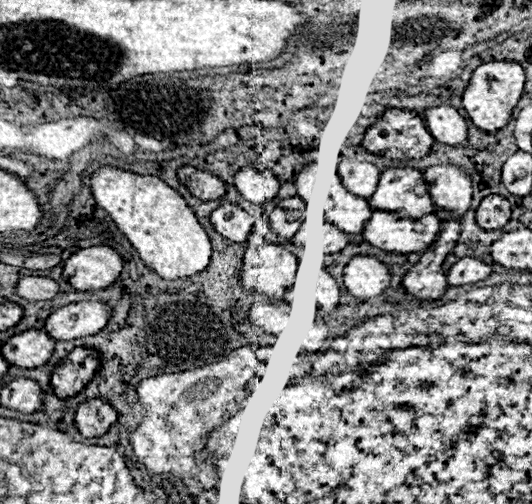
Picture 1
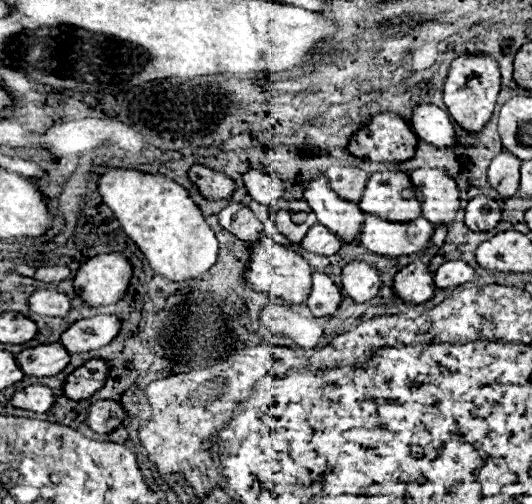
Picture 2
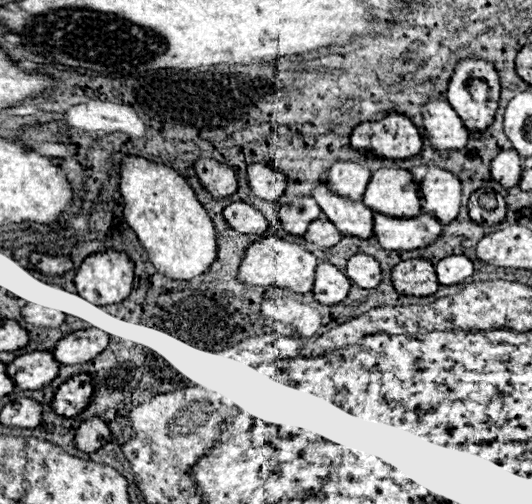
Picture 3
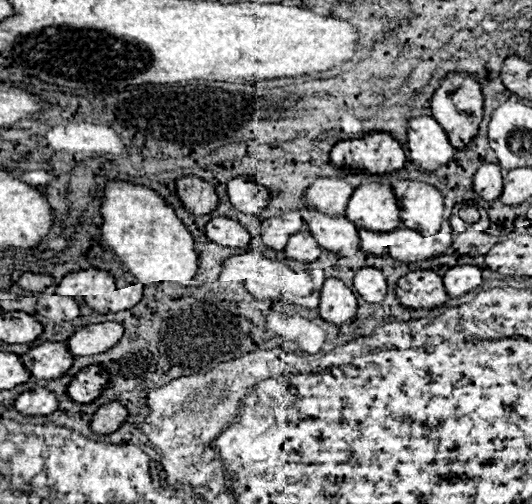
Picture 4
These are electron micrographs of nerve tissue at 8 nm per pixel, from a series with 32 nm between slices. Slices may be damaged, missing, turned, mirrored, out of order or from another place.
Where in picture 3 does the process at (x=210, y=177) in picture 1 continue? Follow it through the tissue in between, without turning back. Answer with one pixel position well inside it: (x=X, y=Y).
(x=220, y=180)

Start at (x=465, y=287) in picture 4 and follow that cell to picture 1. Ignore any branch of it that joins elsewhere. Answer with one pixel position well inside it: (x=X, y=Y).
(x=468, y=269)

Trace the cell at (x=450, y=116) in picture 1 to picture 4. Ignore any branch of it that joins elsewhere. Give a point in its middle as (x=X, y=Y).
(x=430, y=147)

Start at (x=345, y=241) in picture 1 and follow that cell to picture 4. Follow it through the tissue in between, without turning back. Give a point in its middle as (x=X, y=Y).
(x=301, y=246)

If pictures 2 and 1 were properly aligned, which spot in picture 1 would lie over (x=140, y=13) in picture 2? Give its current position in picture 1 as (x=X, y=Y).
(x=121, y=8)

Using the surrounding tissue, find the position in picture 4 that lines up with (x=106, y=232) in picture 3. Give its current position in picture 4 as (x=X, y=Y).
(x=86, y=249)

